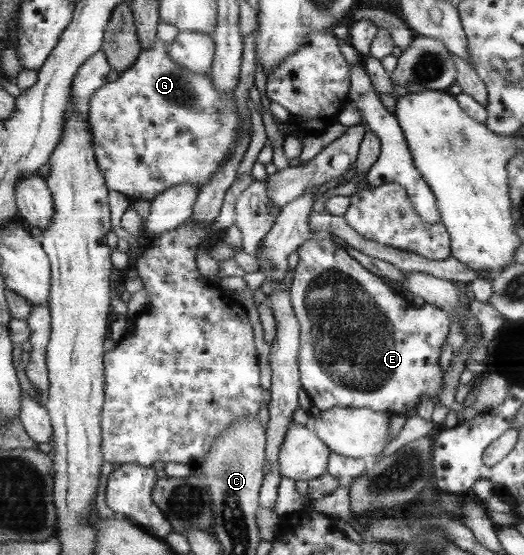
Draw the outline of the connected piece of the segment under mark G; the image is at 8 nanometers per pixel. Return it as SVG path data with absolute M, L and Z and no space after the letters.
M158 42L141 52L137 61L122 72L116 82L109 81L92 99L90 121L99 165L111 190L130 200L154 200L162 191L178 183L190 183L200 190L227 159L239 135L240 113L233 94L219 94L208 73L194 74L182 68L168 56L167 50L168 46Z

